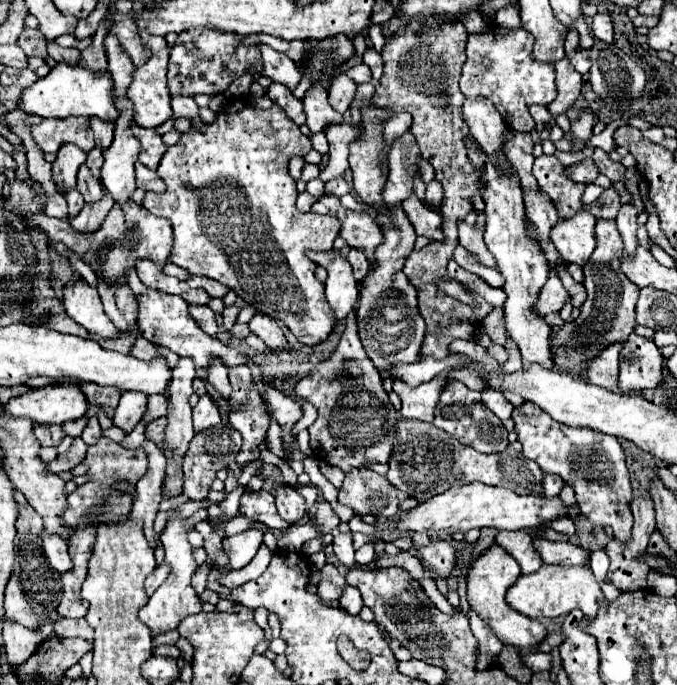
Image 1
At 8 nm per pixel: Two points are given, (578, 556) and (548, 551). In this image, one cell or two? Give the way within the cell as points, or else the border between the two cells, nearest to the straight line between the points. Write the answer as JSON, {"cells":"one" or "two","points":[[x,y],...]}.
{"cells":"one","points":[[563,549]]}

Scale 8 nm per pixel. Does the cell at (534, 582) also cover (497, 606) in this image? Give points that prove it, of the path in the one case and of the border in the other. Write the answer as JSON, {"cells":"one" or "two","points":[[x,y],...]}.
{"cells":"two","points":[[522,574],[517,579],[517,582],[512,587],[509,587],[509,590],[506,592],[506,600],[515,611],[519,611],[519,613],[531,618]]}

